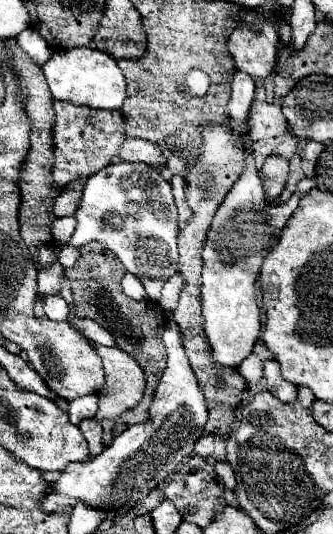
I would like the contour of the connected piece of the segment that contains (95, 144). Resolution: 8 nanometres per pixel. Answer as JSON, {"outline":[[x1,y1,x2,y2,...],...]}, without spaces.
{"outline":[[55,100,55,168,53,178,59,188,65,188,75,178,85,178,107,164,113,162,113,158,119,152,119,146,125,140,125,128,123,128,123,114,121,112,105,112,105,110,91,110,85,106,75,106,69,102,57,102]]}

